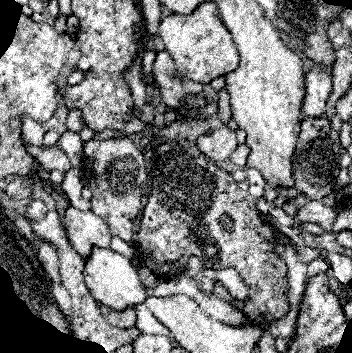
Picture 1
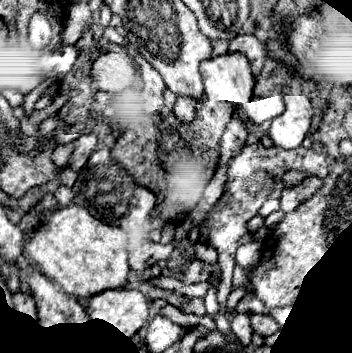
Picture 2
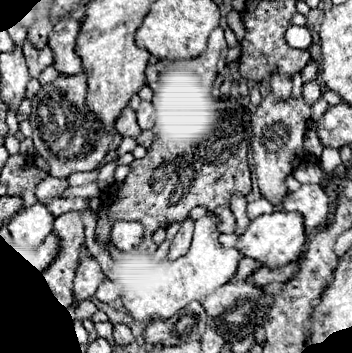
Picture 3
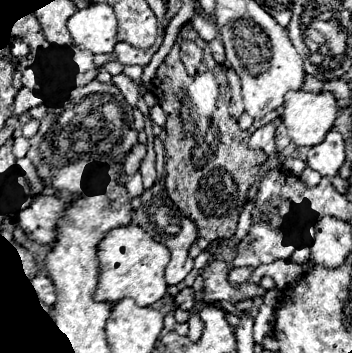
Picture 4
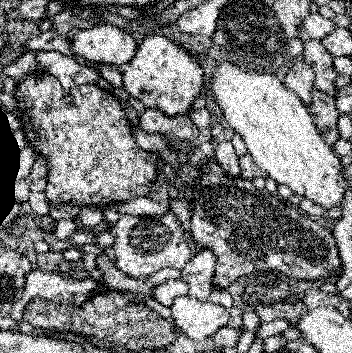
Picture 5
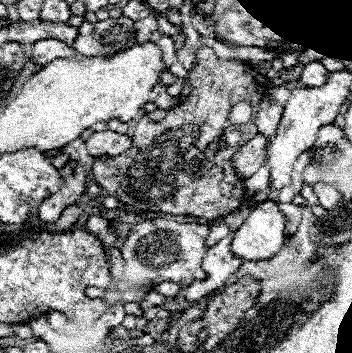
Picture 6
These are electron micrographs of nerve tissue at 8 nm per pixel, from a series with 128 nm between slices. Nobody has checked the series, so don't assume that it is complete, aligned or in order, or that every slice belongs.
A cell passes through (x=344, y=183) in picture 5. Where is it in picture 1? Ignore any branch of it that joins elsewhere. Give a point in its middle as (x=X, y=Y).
(x=267, y=93)

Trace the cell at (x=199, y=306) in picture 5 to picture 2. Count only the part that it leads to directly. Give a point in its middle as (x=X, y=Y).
(x=227, y=85)

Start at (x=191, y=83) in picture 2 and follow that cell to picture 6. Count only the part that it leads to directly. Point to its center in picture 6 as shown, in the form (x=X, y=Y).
(x=306, y=111)

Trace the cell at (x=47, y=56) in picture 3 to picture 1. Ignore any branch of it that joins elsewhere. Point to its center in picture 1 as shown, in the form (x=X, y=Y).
(x=347, y=107)

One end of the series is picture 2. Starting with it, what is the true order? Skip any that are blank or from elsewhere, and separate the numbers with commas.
2, 4, 3, 1, 6, 5

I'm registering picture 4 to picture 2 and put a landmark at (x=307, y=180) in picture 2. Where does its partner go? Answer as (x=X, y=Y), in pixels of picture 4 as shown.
(x=339, y=225)

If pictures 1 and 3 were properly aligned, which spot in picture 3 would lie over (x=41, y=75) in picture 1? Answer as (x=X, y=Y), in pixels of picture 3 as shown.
(x=350, y=44)

